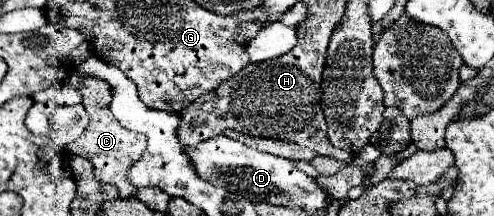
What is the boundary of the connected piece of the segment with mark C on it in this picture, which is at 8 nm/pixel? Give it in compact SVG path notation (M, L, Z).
M74 65L74 71L70 73L70 77L61 81L60 97L56 95L50 101L36 101L34 99L35 105L28 111L28 129L32 133L36 133L36 135L48 135L50 133L50 119L56 113L56 109L59 106L70 106L81 103L86 107L90 123L84 129L84 133L80 135L80 139L74 141L74 143L70 143L67 149L70 153L74 153L74 155L80 155L80 157L88 159L94 165L96 181L100 181L100 183L112 183L112 185L120 187L122 183L128 181L128 169L136 161L140 161L142 151L146 149L146 137L140 135L140 133L132 133L132 131L124 129L114 119L114 115L108 109L108 105L110 105L110 87L108 87L108 83L104 83L100 79L92 79L92 77L80 79L76 75L76 68L76 65Z

